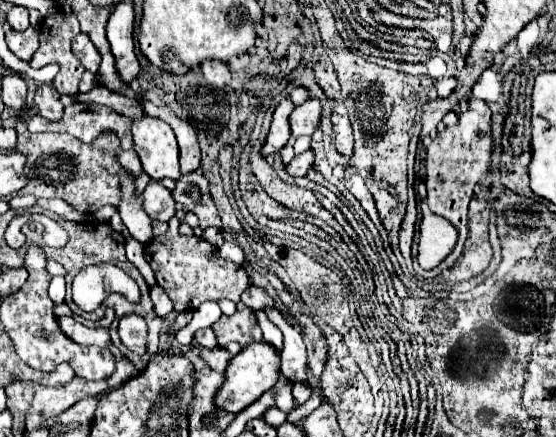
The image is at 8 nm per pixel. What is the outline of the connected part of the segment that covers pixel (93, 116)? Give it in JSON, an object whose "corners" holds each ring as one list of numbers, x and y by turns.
{"corners":[[72,103,70,107,64,109,64,117,60,121,48,121,48,119,42,119,40,115,28,115,24,123,30,133,42,133,42,131,70,133,84,143,90,143,104,129,112,129,112,131,118,131,122,149,134,149,132,133,130,133,132,119,112,111,106,105]]}

